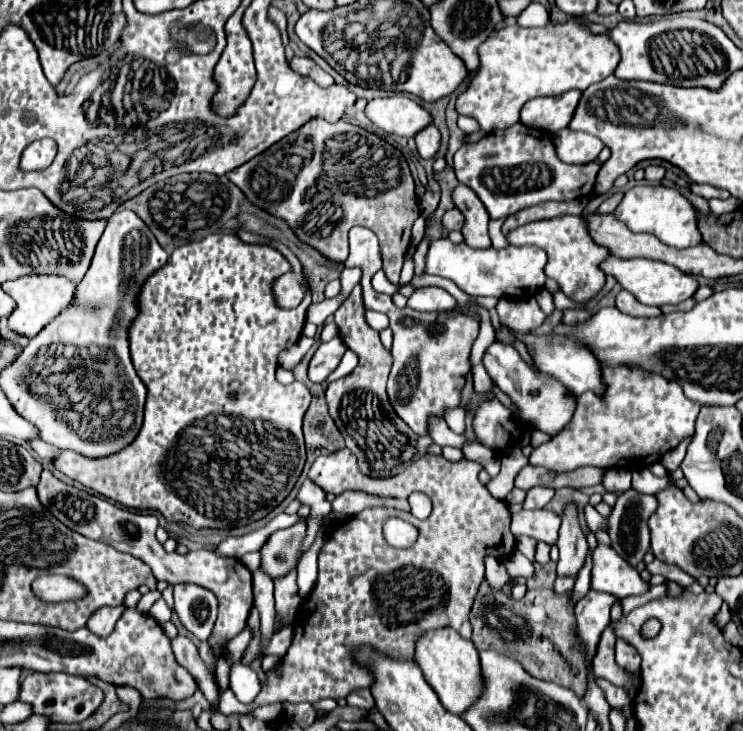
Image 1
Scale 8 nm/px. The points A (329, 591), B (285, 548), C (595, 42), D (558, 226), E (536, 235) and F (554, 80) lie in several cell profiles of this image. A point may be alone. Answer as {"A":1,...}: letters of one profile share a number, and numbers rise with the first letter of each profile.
{"A":1,"B":2,"C":3,"D":4,"E":4,"F":3}

